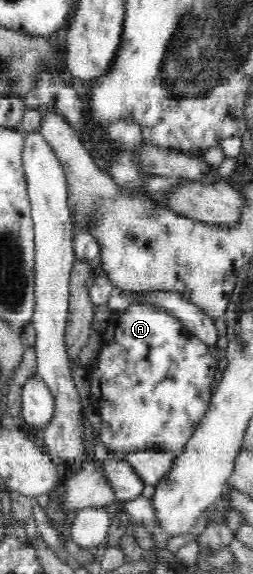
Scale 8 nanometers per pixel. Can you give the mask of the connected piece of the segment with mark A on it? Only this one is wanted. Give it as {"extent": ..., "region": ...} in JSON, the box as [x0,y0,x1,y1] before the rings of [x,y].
{"extent":[87,303,217,456],"region":[[[131,303],[123,312],[113,311],[108,325],[101,333],[101,337],[101,354],[98,354],[99,362],[97,362],[97,366],[93,370],[90,370],[90,367],[87,368],[87,378],[91,385],[91,402],[97,404],[102,419],[100,439],[103,441],[104,447],[113,454],[117,452],[127,454],[147,450],[168,450],[171,453],[178,454],[178,456],[181,455],[189,438],[192,436],[192,432],[196,430],[200,421],[204,418],[204,414],[208,411],[212,400],[211,383],[213,374],[209,374],[209,368],[211,368],[211,364],[217,364],[217,362],[215,362],[215,356],[209,352],[209,345],[199,340],[199,337],[195,336],[177,316],[162,308],[162,305]]]}

